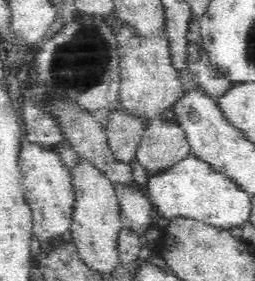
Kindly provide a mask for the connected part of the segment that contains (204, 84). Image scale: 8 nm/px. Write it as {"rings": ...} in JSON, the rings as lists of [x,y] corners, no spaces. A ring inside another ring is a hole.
{"rings":[[[198,17],[190,20],[188,39],[188,68],[194,75],[194,81],[214,99],[227,94],[227,91],[233,88],[234,82],[223,75],[218,67],[210,63],[202,45]]]}

